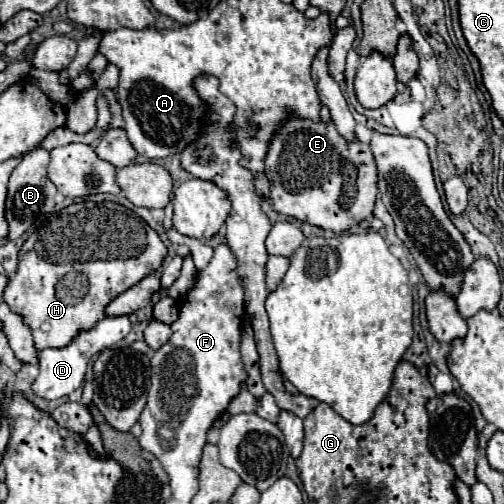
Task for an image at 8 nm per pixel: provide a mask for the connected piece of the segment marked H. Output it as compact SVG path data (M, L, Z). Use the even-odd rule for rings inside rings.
M115 202L71 204L53 214L45 226L27 238L19 254L19 268L9 280L3 300L23 318L23 324L31 328L37 350L47 346L67 346L67 342L71 342L79 330L87 330L87 326L93 326L93 322L101 318L101 308L155 272L163 264L165 256L167 248L157 232L129 208Z

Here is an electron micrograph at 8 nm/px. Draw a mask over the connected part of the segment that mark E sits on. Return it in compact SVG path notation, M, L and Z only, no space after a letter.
M289 120L271 140L265 174L271 182L275 212L293 216L311 226L341 234L371 216L377 196L377 170L369 144L343 142L333 122Z

